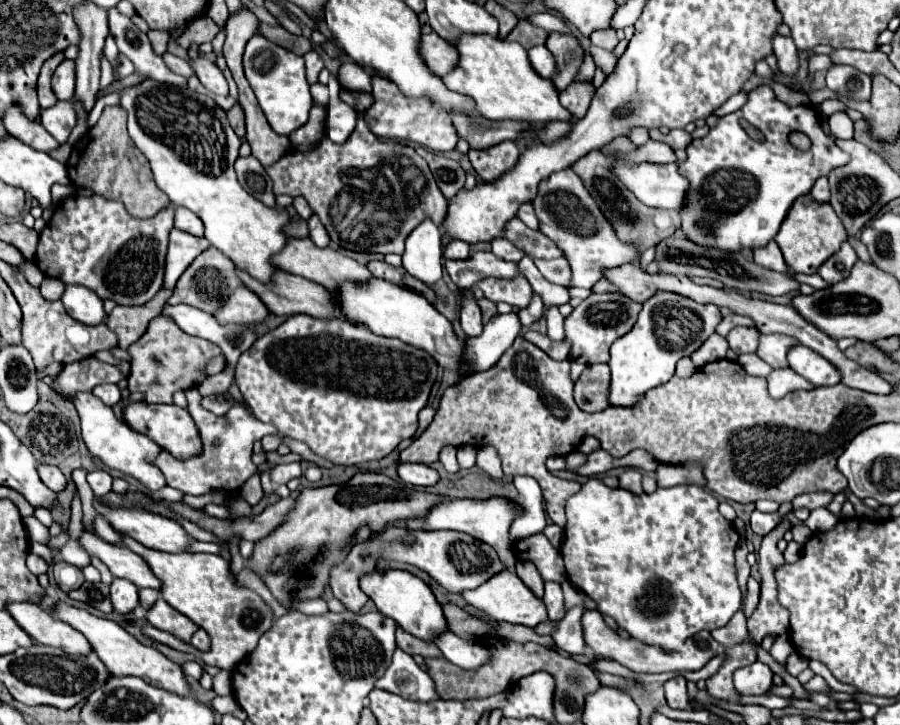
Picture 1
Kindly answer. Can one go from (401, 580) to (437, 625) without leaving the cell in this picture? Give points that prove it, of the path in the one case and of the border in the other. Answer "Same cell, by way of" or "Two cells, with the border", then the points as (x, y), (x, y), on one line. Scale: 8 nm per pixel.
Same cell, by way of (431, 605)

